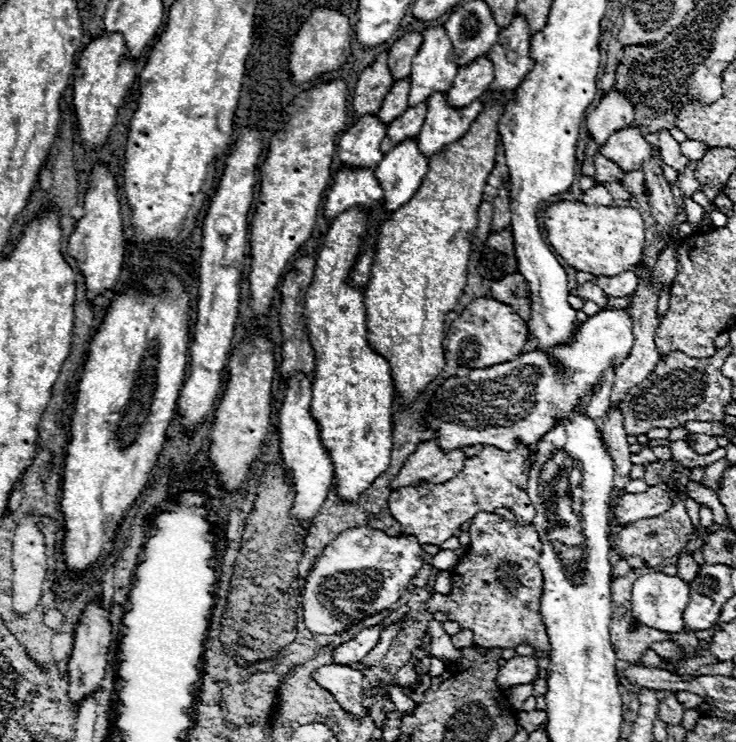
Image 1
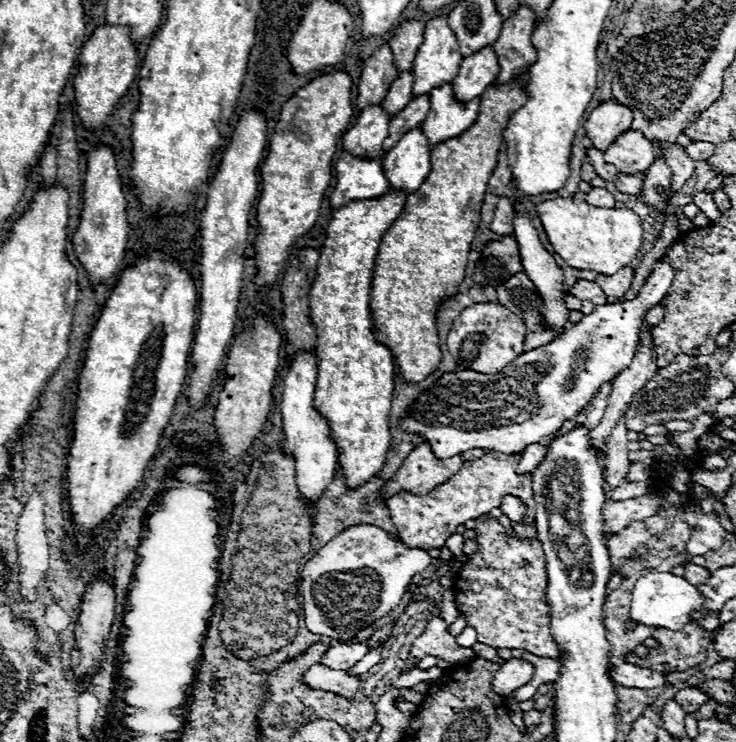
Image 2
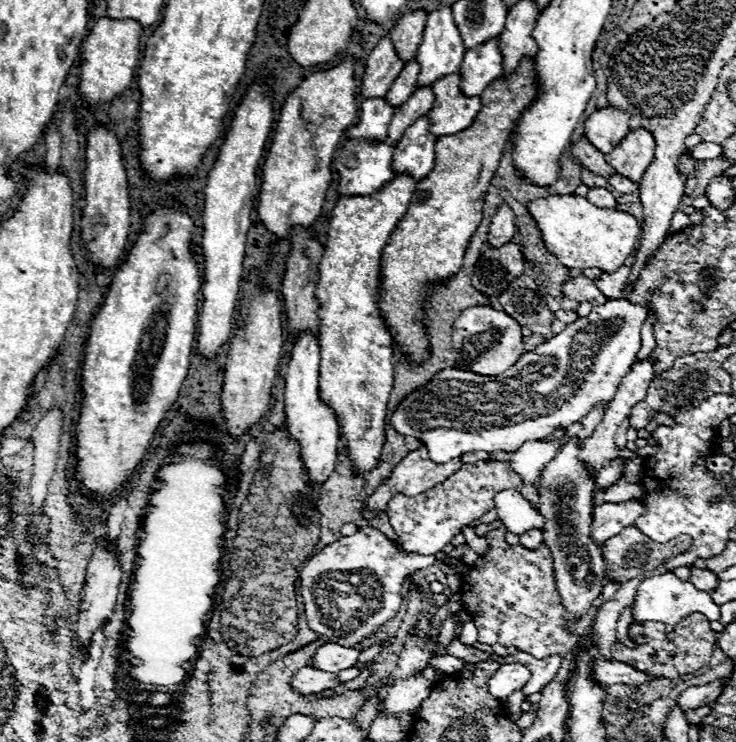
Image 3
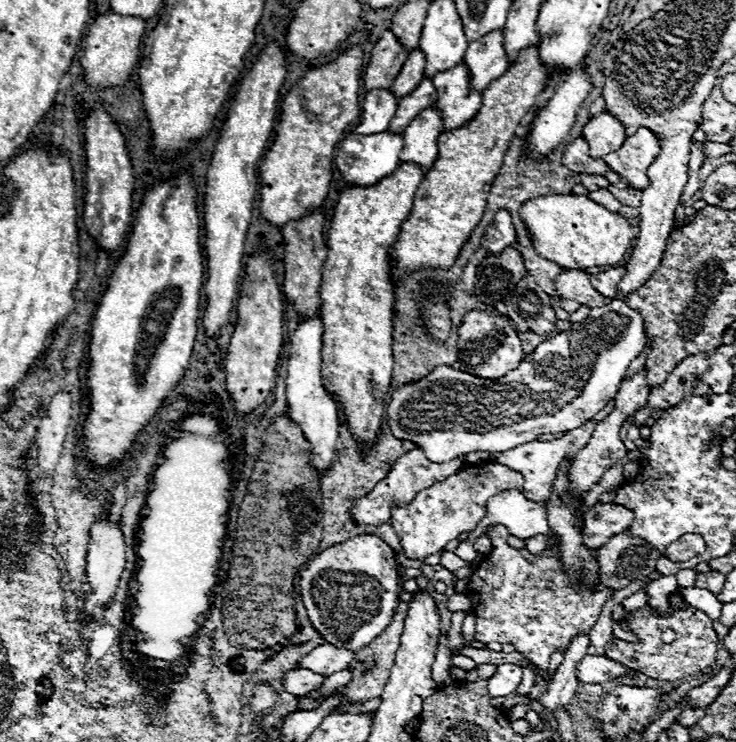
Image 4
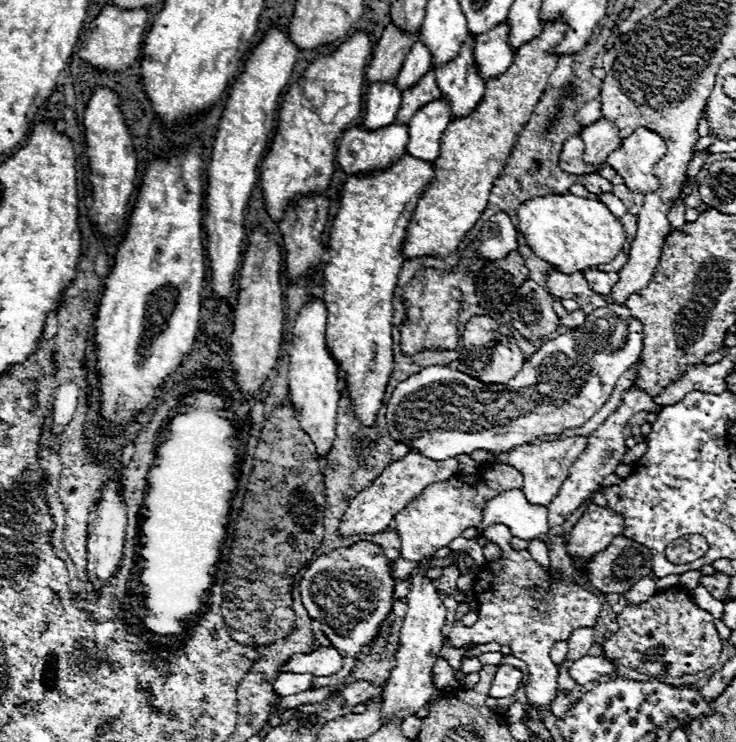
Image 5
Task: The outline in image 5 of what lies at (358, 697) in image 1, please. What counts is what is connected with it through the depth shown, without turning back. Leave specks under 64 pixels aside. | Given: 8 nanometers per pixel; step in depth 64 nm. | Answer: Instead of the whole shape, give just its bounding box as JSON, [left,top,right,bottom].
[274,672,316,696]

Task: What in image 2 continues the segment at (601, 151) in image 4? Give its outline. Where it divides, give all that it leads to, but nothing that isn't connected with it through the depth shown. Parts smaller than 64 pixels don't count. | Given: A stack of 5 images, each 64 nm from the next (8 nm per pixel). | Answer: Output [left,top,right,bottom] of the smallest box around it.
[584,100,632,152]

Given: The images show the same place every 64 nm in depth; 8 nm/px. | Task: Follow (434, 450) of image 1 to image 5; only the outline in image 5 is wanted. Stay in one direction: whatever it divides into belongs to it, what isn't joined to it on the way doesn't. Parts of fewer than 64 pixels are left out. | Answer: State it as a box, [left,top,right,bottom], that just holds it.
[340,452,458,536]

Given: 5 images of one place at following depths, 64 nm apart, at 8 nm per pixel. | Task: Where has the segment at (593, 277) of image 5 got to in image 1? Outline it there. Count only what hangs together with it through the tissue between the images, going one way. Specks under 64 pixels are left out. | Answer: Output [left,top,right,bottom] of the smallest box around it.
[596,270,638,298]

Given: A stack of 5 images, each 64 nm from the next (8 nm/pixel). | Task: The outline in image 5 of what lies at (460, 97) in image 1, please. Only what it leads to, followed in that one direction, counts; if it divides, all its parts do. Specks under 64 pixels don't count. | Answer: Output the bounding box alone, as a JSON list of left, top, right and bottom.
[474,24,514,82]

